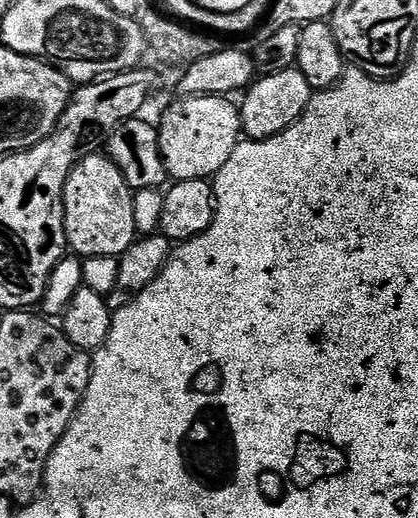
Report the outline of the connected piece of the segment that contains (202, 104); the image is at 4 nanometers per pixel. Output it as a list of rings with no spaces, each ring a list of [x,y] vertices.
[[[183,97],[164,111],[163,122],[157,125],[159,146],[167,172],[175,181],[211,179],[225,167],[243,133],[240,106],[233,102],[225,97]]]

